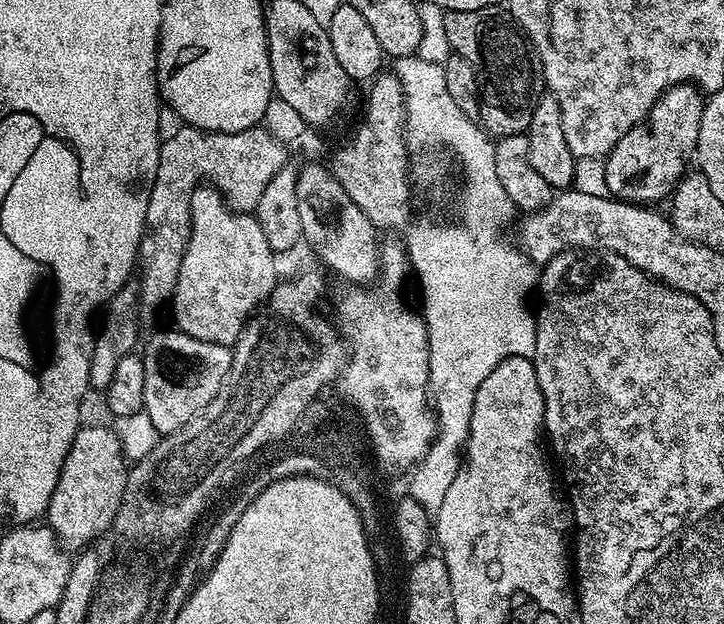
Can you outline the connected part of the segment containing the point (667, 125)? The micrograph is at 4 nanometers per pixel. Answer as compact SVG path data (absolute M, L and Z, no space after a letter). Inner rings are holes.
M679 84L666 89L656 100L656 105L648 111L646 126L637 126L622 134L614 150L609 152L604 160L604 173L609 193L615 199L641 206L652 206L657 203L655 200L660 200L663 196L664 199L669 197L673 188L679 184L680 177L689 171L690 161L693 159L698 142L698 130L702 126L705 103L705 97L695 84Z

